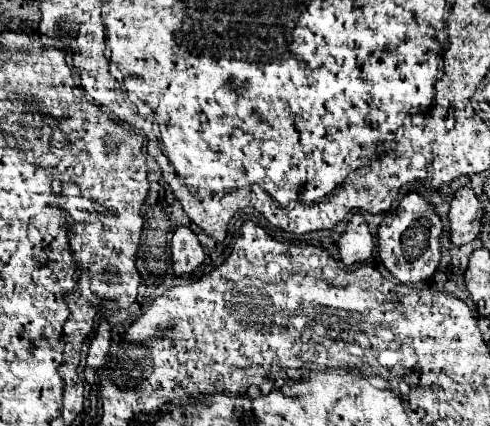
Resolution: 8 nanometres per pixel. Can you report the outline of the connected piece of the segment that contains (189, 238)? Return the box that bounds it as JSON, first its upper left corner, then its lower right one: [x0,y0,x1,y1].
[171,227,205,277]

